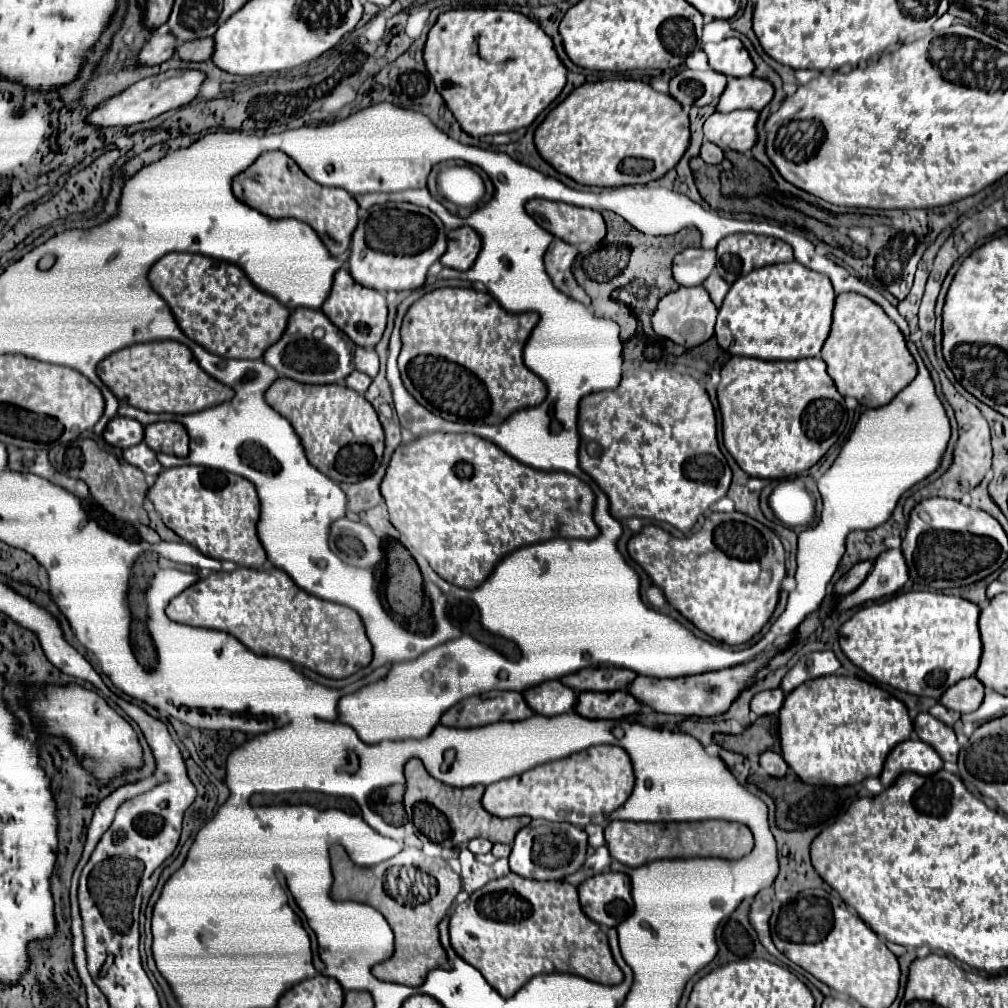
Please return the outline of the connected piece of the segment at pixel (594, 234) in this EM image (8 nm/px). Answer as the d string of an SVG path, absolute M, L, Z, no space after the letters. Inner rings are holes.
M532 199L526 203L526 211L536 219L540 227L572 245L596 245L606 235L604 217L600 211L594 209L574 207L568 203L556 203L546 199Z

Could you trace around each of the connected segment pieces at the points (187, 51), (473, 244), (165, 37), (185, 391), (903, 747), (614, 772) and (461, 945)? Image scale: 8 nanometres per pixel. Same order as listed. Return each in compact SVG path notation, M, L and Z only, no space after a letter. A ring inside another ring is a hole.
M212 37L182 43L182 45L178 45L178 51L176 51L176 55L184 61L206 61L212 57L212 53L214 53L214 39Z
M458 227L448 235L448 249L442 255L440 263L458 271L470 269L482 247L480 235L472 227Z
M162 25L160 29L156 29L150 35L148 43L142 47L138 61L158 65L158 63L174 57L174 51L176 51L176 37L166 29L166 25Z
M152 341L126 347L98 363L98 377L122 403L152 413L196 413L234 397L228 385L202 371L192 351L178 341Z
M908 739L894 747L888 755L880 781L884 789L888 789L902 773L918 773L918 775L932 775L942 769L940 755L928 745L920 743L920 739Z
M596 745L586 751L574 753L570 757L550 761L546 765L538 765L530 771L524 771L518 777L510 777L498 783L492 783L486 787L486 793L482 797L484 809L494 815L494 813L528 813L532 819L548 819L548 821L570 821L578 827L586 827L588 823L602 825L606 823L608 815L616 811L624 801L630 797L634 789L634 769L630 755L618 747L618 745Z
M508 873L506 877L486 883L454 909L450 919L450 943L454 951L466 963L476 967L502 997L512 997L528 979L540 973L562 971L604 985L618 985L624 979L624 973L614 963L608 937L584 915L578 903L578 889L566 881L532 881Z

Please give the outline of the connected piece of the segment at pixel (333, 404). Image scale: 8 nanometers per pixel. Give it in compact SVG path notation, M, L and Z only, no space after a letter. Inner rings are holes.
M278 377L266 391L266 401L292 423L308 461L332 481L358 483L378 471L384 453L384 431L378 413L364 395L344 385L302 385Z

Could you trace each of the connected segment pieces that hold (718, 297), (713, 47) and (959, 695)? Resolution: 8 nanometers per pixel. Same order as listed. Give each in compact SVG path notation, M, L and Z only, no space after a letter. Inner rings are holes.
M712 273L712 275L710 275L702 285L704 285L706 291L710 293L714 305L720 307L722 301L724 301L724 297L726 297L726 293L728 293L728 289L730 289L730 285L728 285L728 283L718 275L718 273Z
M724 39L720 43L706 43L704 51L708 55L710 67L718 73L732 77L748 77L754 71L754 63L740 39Z
M968 677L958 681L954 687L950 687L946 695L942 695L940 703L952 711L970 713L980 707L984 699L984 691L986 691L984 685L976 677Z

